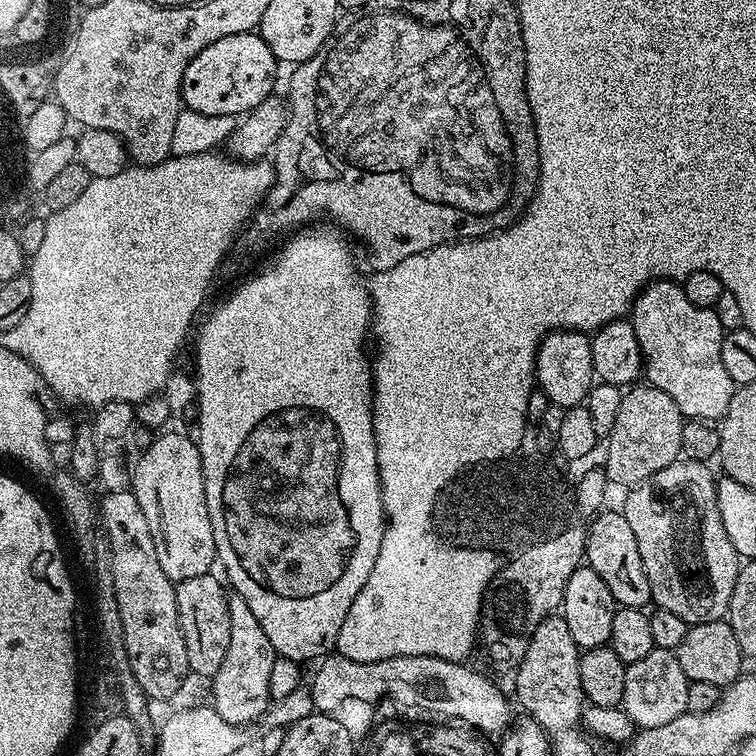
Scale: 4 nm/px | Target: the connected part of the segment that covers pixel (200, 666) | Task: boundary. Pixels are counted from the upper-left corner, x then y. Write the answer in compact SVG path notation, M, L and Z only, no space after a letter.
M216 574L186 578L176 584L176 609L180 633L186 642L186 658L189 673L211 678L222 666L226 650L230 647L230 610L228 609L229 593Z

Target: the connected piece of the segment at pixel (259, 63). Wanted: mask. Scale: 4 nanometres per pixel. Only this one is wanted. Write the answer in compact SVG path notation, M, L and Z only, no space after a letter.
M256 32L230 34L230 38L218 38L218 42L206 46L206 50L202 50L202 54L198 54L186 66L186 74L182 74L180 83L180 98L183 107L202 115L239 117L241 114L247 114L268 96L273 95L272 75L275 74L276 67L278 67L276 55Z

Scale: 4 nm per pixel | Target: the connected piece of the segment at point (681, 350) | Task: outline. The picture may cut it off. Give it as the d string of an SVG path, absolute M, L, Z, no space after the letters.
M654 280L632 303L630 319L644 356L647 383L674 398L681 414L689 420L720 422L730 406L737 386L722 362L724 327L711 308L694 306L683 287L674 280Z

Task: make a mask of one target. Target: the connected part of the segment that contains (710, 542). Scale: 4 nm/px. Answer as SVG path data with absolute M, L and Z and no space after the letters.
M679 458L666 466L665 469L658 470L652 477L646 478L644 482L633 487L627 493L629 496L625 498L624 505L622 505L626 522L630 522L630 530L634 534L636 541L638 541L638 554L642 554L642 566L646 566L646 578L650 578L652 604L656 608L670 610L670 614L678 614L678 618L682 618L690 626L723 620L727 617L728 607L730 606L730 594L734 594L734 582L738 578L738 570L742 563L741 556L734 550L734 542L730 542L730 538L726 535L726 526L722 526L722 522L720 521L718 502L716 501L717 477L715 475L712 476L712 472L708 467L707 463L698 460Z

